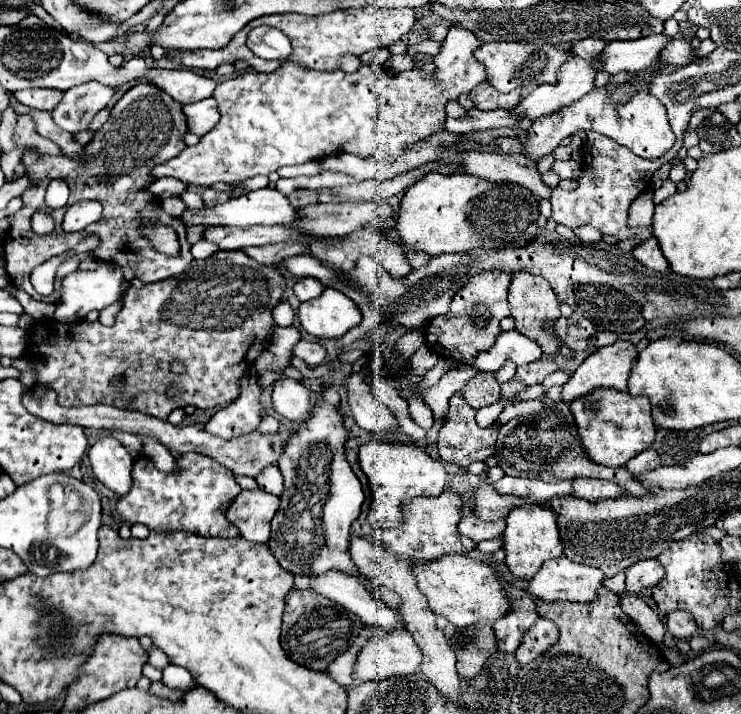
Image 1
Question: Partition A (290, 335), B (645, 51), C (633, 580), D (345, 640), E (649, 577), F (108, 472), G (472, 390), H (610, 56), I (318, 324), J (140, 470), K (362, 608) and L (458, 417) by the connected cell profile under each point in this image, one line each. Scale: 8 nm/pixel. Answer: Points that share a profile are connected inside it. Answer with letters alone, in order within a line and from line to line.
A
B H
C E
D
F
G
I
J
K
L

